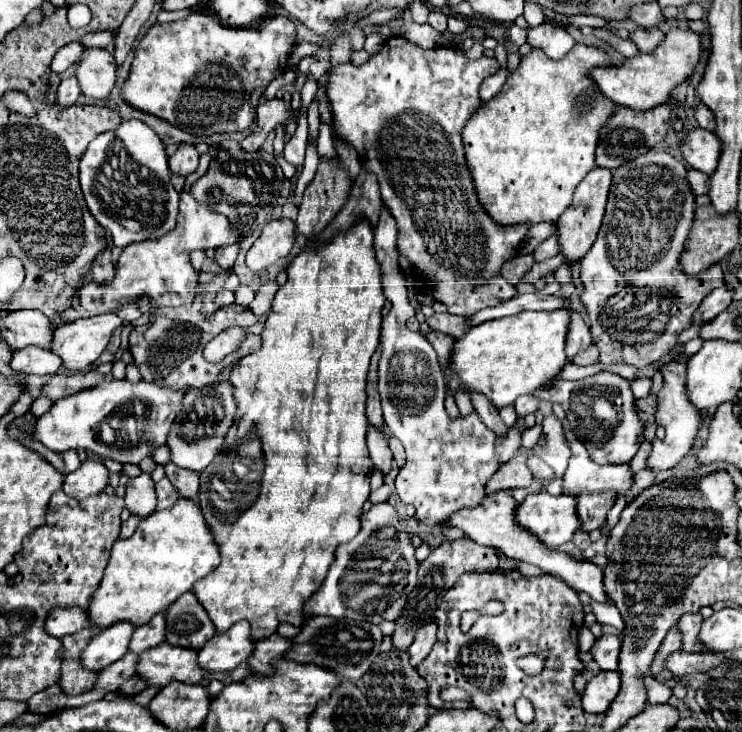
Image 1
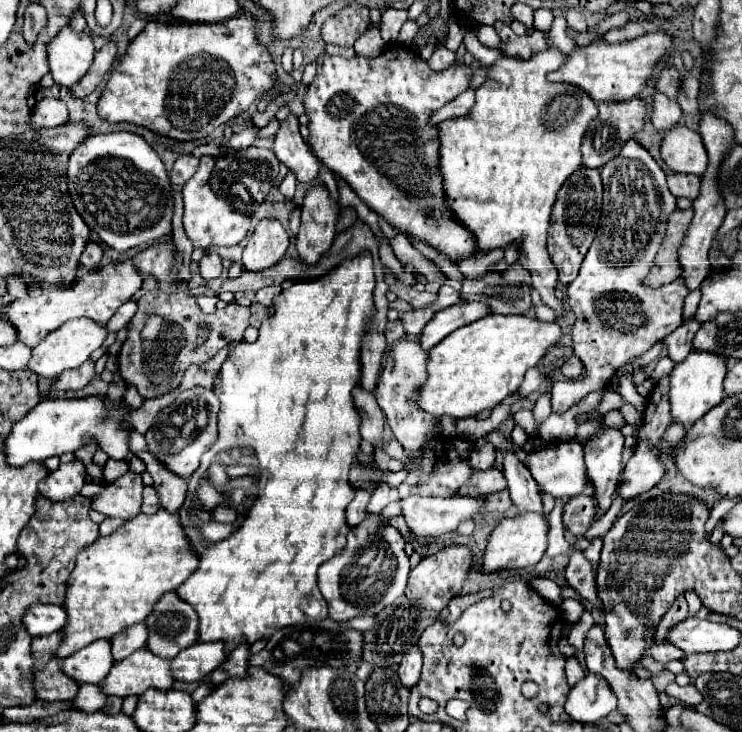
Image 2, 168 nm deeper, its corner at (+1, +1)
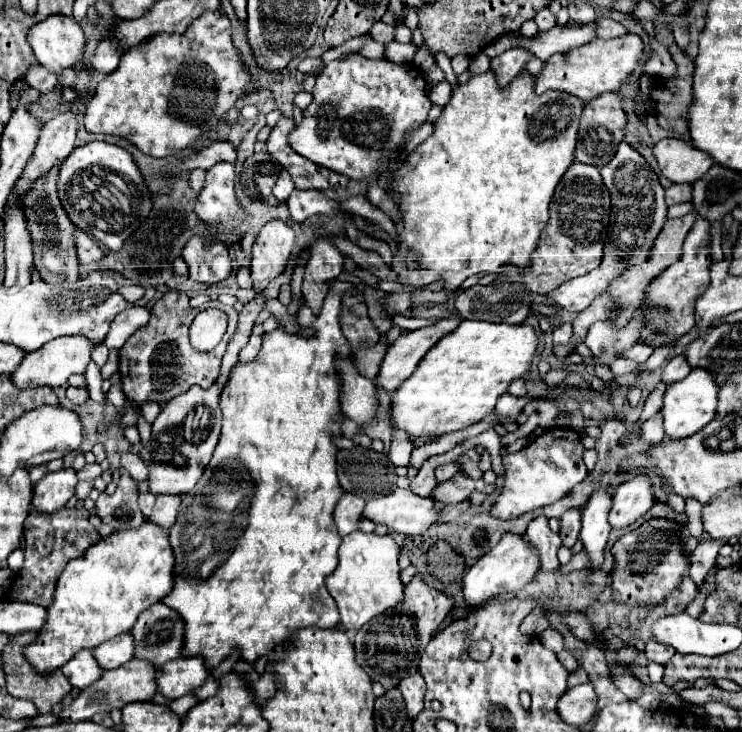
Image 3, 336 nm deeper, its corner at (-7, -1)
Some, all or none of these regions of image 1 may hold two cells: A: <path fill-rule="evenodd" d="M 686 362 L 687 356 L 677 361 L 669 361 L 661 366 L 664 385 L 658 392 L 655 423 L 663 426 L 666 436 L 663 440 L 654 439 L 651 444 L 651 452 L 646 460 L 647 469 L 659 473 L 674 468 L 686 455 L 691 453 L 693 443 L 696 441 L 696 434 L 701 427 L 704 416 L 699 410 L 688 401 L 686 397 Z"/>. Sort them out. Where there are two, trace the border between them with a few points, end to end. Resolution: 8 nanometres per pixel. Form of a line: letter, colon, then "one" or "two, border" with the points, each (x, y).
A: one

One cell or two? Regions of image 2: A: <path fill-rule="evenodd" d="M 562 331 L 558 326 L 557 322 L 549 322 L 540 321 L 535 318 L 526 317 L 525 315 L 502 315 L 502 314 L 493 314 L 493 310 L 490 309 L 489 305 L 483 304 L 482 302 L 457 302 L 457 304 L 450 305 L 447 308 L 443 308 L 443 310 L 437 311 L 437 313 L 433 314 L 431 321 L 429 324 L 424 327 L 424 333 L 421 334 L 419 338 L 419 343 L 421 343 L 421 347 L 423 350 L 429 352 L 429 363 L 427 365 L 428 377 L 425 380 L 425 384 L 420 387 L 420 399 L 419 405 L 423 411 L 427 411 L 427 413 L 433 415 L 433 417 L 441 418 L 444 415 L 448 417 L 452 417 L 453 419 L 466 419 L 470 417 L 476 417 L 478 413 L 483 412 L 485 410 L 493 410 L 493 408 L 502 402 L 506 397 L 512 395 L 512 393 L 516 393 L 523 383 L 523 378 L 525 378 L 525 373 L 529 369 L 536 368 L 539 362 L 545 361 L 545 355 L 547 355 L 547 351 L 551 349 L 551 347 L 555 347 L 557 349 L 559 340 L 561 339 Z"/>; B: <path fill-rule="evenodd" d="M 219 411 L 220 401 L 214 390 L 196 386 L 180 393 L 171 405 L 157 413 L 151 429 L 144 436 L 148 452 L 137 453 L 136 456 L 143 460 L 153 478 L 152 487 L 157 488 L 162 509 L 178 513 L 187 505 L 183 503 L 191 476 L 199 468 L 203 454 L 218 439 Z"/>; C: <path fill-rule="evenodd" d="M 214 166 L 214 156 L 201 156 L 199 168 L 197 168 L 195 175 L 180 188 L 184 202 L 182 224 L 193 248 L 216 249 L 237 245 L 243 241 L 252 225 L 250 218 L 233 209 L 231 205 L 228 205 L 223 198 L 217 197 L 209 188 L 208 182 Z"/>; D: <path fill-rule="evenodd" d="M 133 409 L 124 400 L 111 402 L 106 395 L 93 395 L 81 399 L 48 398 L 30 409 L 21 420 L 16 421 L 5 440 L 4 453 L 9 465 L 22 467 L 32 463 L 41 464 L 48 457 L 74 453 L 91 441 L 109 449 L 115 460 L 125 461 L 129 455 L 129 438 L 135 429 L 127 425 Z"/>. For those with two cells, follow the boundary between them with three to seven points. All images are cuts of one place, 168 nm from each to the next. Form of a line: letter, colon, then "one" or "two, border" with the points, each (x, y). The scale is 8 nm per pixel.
A: two, border (492, 314), (456, 328), (428, 351)
B: two, border (148, 452), (155, 456), (170, 471), (183, 476), (189, 481)
C: one
D: one

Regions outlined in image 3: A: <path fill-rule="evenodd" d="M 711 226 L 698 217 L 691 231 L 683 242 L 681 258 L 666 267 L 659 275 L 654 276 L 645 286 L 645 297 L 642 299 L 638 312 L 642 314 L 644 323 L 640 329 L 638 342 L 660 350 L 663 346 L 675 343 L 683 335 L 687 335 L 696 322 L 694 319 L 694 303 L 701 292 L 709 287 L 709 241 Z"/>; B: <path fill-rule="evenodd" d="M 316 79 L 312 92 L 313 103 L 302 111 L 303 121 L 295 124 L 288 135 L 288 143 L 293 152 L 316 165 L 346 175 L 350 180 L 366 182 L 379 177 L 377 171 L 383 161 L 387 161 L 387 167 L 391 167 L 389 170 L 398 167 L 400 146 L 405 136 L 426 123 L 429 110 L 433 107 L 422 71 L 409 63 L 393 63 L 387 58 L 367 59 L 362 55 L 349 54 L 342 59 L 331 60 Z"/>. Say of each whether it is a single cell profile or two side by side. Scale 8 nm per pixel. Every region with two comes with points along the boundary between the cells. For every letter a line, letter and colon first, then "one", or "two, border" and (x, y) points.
A: one
B: one

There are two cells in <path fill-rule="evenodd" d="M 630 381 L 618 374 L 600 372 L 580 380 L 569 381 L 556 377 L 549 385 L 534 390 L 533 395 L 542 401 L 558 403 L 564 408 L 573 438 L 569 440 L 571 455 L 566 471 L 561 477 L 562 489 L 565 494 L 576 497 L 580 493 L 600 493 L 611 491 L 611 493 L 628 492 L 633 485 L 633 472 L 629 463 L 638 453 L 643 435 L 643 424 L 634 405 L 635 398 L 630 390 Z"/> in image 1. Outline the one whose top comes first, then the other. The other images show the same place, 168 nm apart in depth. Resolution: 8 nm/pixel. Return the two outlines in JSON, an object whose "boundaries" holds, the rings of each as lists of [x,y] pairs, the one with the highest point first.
{"boundaries":[[[[600,372],[580,380],[569,381],[556,377],[549,385],[534,390],[533,395],[542,401],[558,403],[564,408],[573,438],[582,442],[586,447],[589,457],[597,464],[629,464],[630,460],[638,453],[643,435],[643,424],[634,405],[635,398],[630,390],[630,381],[618,374]]],[[[578,439],[569,440],[571,455],[561,477],[565,494],[628,492],[633,485],[629,464],[597,464]]]]}

